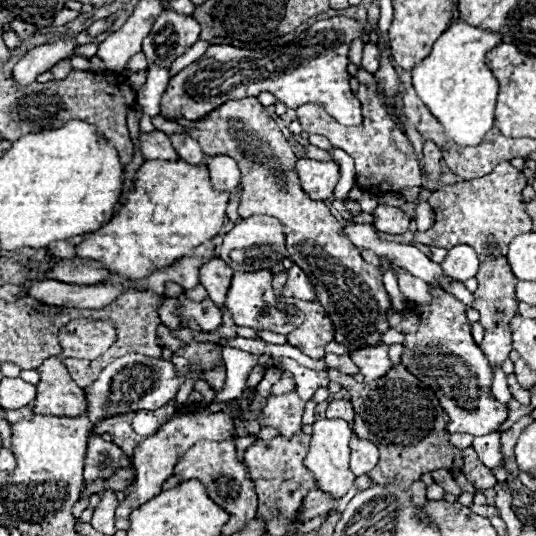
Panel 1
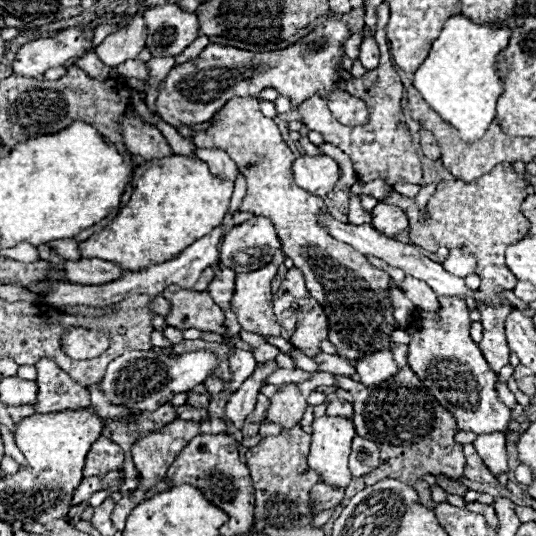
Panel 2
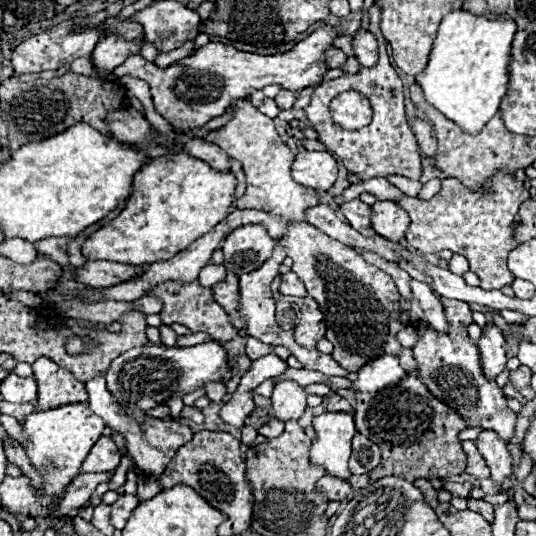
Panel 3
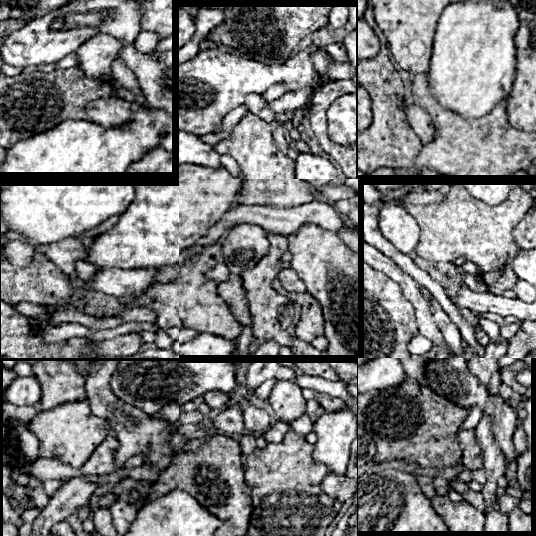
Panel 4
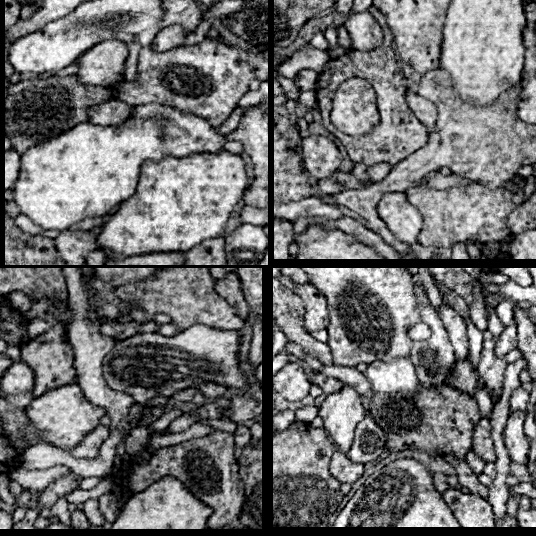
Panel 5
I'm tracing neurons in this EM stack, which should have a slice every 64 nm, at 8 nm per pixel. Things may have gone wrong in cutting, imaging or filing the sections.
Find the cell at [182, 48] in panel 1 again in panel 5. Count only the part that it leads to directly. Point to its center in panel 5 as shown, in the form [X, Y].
[177, 10]

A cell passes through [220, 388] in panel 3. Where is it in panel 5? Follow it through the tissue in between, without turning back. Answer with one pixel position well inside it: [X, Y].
[214, 391]

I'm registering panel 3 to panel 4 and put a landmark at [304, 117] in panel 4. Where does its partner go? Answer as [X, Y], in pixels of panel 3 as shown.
[305, 110]

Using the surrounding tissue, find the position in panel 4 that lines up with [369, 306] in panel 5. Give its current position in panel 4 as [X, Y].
[371, 322]

